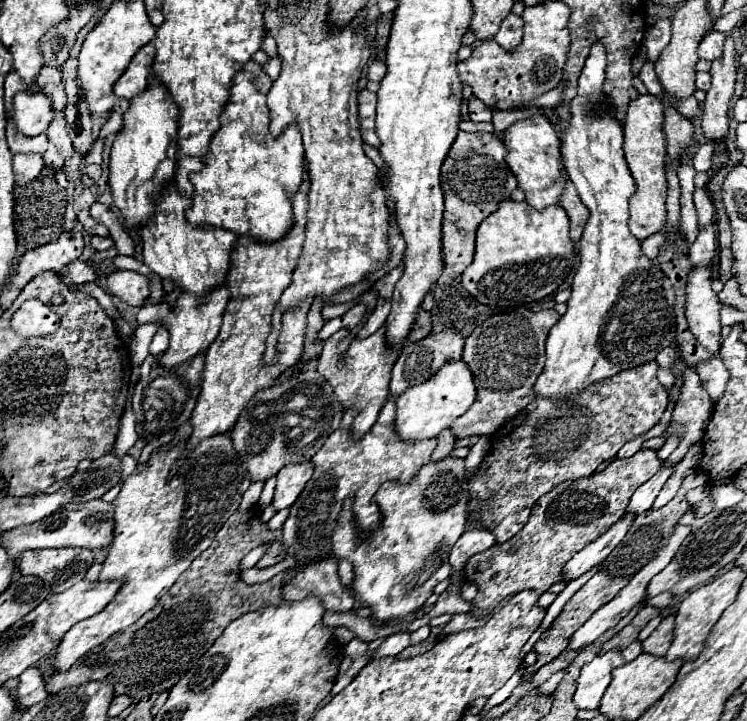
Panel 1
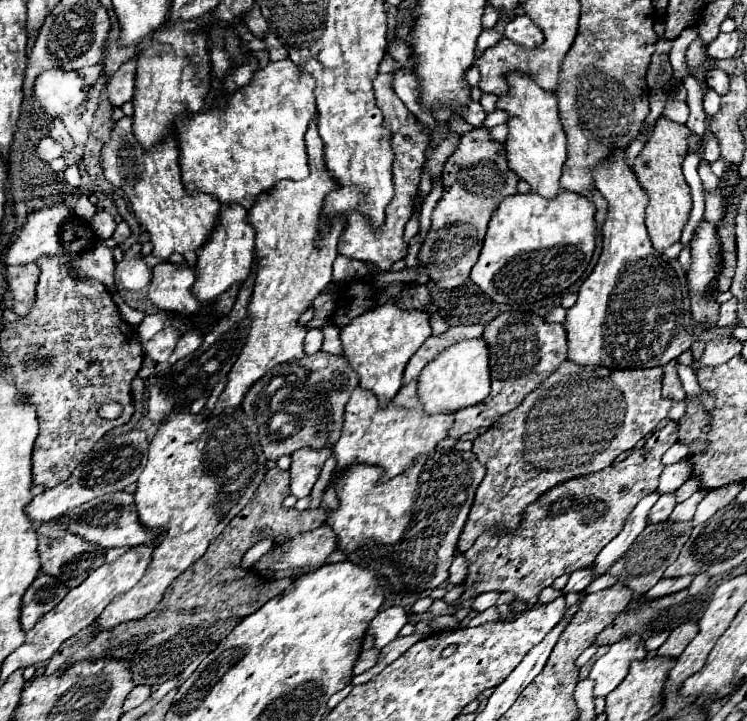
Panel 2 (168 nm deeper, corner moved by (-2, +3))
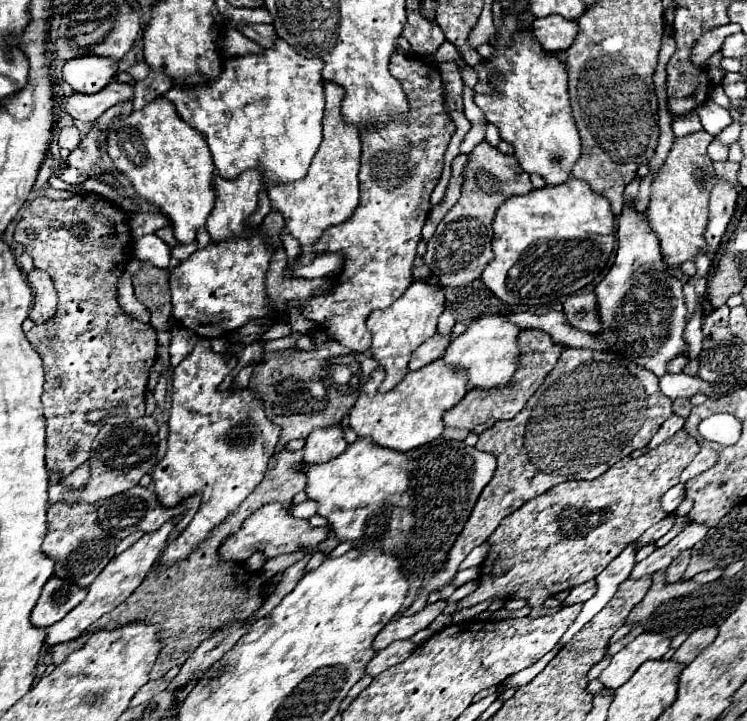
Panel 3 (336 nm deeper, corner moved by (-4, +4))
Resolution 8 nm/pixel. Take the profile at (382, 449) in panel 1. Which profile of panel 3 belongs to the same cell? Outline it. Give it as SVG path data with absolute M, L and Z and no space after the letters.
M441 359L415 373L407 373L395 391L379 393L384 378L385 371L379 365L369 381L361 387L361 395L349 413L349 427L357 433L359 439L367 437L379 447L403 453L435 441L445 429L443 413L459 405L459 401L469 391L467 377L463 377L459 369L447 369Z

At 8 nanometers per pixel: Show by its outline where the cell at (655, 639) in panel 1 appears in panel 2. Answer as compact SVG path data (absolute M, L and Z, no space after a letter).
M687 622L687 624L683 624L683 626L675 628L675 630L671 632L669 640L667 640L657 652L659 652L661 656L677 658L677 656L683 654L685 646L689 644L691 638L695 638L695 634L697 634L697 624L695 624L695 622Z

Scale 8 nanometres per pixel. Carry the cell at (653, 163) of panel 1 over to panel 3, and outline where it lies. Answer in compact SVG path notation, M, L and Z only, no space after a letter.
M707 131L677 137L669 155L657 171L651 171L651 201L645 211L651 229L659 237L663 259L669 267L677 267L687 259L695 259L699 249L705 249L703 229L707 225L707 205L713 185L717 183L713 163L705 155L705 147L713 141Z

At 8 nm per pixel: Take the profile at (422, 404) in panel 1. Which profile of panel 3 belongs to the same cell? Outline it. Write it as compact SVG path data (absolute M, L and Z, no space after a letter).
M485 315L475 323L471 323L463 335L451 341L451 345L445 349L445 355L441 359L445 361L445 365L463 369L469 377L471 389L481 389L481 391L499 389L507 385L511 375L515 373L517 355L519 355L517 333L519 327L505 321L503 315Z

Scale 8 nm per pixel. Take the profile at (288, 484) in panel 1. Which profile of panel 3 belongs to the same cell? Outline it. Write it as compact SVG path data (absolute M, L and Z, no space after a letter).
M331 425L327 429L315 429L309 433L303 445L303 463L305 465L321 465L329 459L341 455L347 443L341 433L341 425Z

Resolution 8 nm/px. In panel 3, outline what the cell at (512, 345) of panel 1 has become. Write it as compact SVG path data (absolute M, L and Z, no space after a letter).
M521 329L519 331L519 363L515 369L515 375L511 377L511 381L503 387L503 389L495 389L495 393L479 393L479 391L469 391L467 397L463 397L461 405L457 405L455 409L449 409L443 415L443 421L447 427L457 427L457 429L469 429L473 431L477 425L493 419L511 419L515 417L525 403L529 401L529 397L535 393L535 389L543 383L543 379L547 377L547 373L555 367L559 355L563 353L565 345L555 343L551 339L549 333L541 331L541 329Z

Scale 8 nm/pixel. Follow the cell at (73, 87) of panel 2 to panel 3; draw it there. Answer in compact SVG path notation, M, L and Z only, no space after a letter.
M105 57L71 59L61 69L61 81L75 93L99 93L117 73L117 61Z

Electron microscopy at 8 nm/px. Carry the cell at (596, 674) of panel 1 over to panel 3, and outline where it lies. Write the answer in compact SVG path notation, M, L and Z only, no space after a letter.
M641 633L627 647L611 657L609 667L599 675L599 681L615 691L639 669L647 659L661 659L669 649L669 639L655 633Z

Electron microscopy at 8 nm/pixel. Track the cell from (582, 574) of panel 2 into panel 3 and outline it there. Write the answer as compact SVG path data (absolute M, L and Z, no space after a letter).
M587 581L579 587L573 587L565 599L565 605L573 605L573 603L583 603L587 601L587 597L591 597L591 593L595 593L595 581Z

